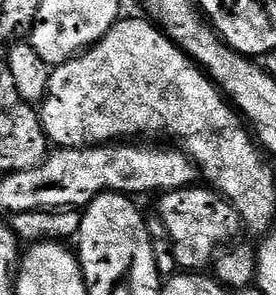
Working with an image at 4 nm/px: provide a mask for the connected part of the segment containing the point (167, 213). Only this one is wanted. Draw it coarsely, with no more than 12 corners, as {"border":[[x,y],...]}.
{"border":[[173,189],[156,201],[182,271],[205,270],[243,228],[222,194]]}

